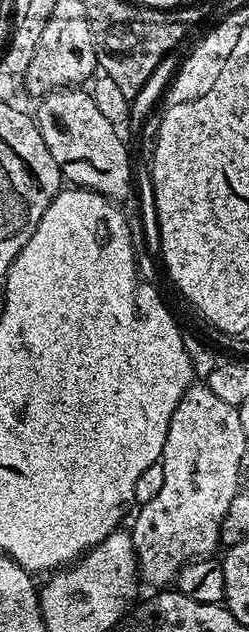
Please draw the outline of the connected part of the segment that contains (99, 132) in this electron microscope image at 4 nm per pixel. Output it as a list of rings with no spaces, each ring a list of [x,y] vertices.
[[[64,88],[46,93],[35,111],[37,128],[43,134],[47,150],[51,150],[51,158],[55,158],[62,177],[70,185],[90,188],[114,202],[121,202],[135,176],[135,172],[129,169],[130,145],[118,139],[115,127],[100,113],[92,95],[83,91],[81,88]]]

